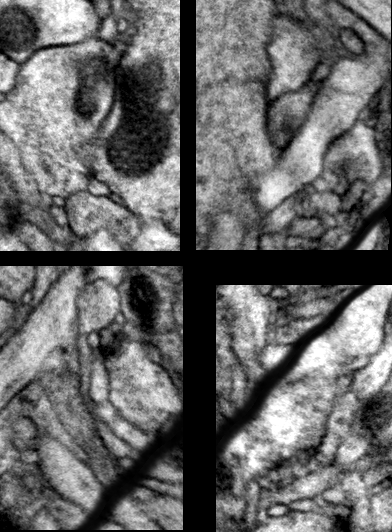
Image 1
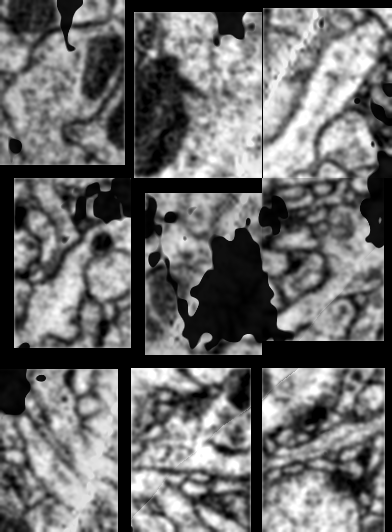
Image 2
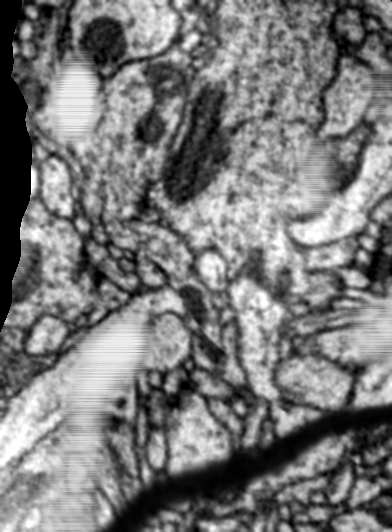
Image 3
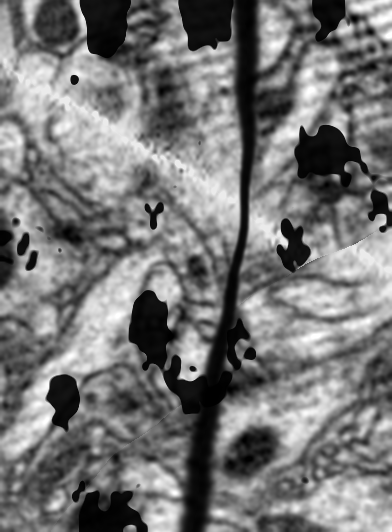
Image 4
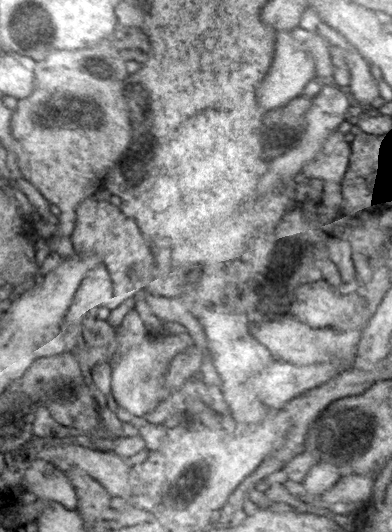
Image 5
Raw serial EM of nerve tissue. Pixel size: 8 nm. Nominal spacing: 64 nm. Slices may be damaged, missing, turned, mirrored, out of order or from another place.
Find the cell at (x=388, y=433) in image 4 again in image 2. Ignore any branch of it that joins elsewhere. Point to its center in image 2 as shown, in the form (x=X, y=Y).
(x=372, y=400)

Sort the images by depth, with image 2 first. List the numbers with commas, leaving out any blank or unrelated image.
2, 1, 3, 4, 5

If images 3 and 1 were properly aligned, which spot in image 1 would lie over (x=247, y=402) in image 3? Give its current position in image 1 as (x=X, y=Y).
(x=177, y=343)

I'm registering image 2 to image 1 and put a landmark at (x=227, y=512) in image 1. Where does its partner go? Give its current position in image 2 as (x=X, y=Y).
(x=238, y=473)

